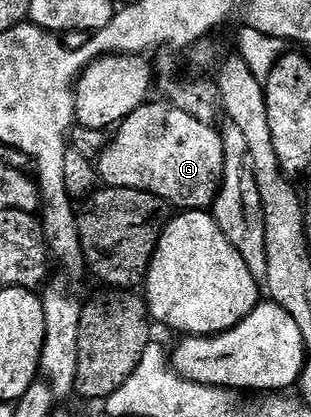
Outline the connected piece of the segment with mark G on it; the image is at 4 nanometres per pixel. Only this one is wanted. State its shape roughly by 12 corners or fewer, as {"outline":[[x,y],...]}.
{"outline":[[167,101],[119,123],[104,187],[208,211],[224,183],[223,134]]}

